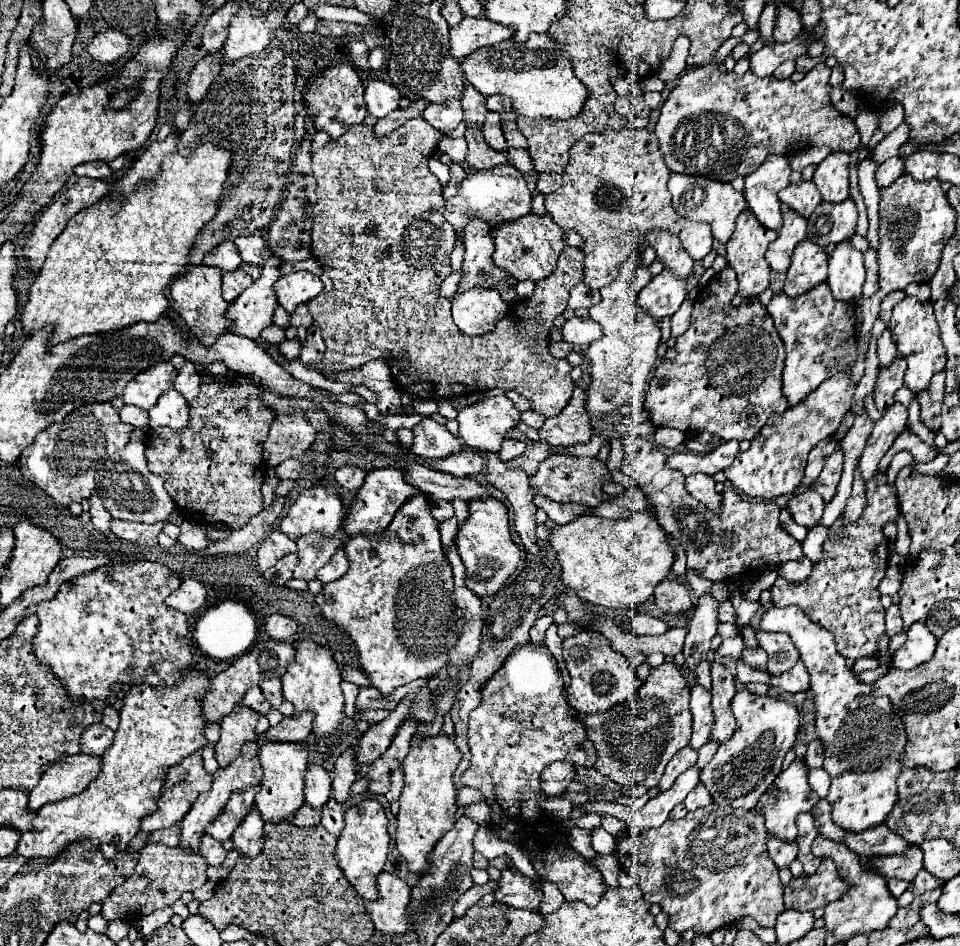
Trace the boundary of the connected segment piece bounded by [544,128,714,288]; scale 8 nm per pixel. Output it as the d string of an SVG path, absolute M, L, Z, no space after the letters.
M624 128L624 130L606 130L602 134L586 134L570 148L568 166L562 172L562 186L548 194L544 204L552 214L554 222L564 230L574 230L584 238L584 282L590 288L602 288L610 284L618 276L620 264L632 254L634 246L644 242L646 232L660 228L674 232L686 252L694 260L702 260L712 250L712 230L710 226L694 220L686 220L678 216L670 204L670 192L666 188L670 170L662 160L662 152L658 150L658 138L654 132Z

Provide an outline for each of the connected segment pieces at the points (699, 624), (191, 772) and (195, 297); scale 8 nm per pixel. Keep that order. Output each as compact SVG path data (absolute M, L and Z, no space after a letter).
M706 592L698 598L696 610L688 622L688 636L686 636L686 644L684 644L684 654L686 654L686 666L690 668L690 682L688 688L696 686L696 676L694 676L694 668L698 662L706 660L706 654L710 650L710 642L712 636L718 630L718 600L712 596L712 592Z
M200 750L194 752L194 754L190 754L188 758L184 758L180 764L176 764L174 768L170 768L168 778L166 778L166 784L162 788L162 796L158 800L158 810L142 820L142 830L154 832L154 830L160 830L160 828L168 828L168 826L178 824L188 814L188 810L192 808L194 800L202 792L208 792L210 790L210 784L212 784L212 776L204 770Z
M200 264L200 266L188 268L182 276L178 276L178 280L174 280L174 284L170 288L172 308L186 322L190 332L196 334L196 338L206 346L212 346L216 342L216 336L224 334L230 326L230 320L226 320L226 316L224 316L228 302L222 298L220 276L222 276L222 270Z

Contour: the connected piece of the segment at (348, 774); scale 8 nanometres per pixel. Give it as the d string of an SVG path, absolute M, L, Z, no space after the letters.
M348 748L346 752L342 752L336 758L336 764L334 764L334 772L332 772L334 800L338 800L340 804L346 804L348 790L350 790L354 780L356 780L356 754L352 748Z

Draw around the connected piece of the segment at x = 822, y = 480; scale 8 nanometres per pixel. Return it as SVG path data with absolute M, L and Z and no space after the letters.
M836 450L832 456L826 458L824 468L818 476L818 482L812 486L826 500L826 504L832 502L832 498L836 496L840 474L842 474L842 452Z

